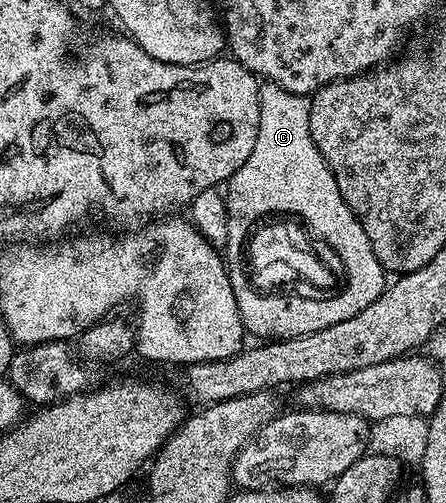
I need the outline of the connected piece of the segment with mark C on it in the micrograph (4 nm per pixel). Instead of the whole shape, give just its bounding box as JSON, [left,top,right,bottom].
[224,81,388,341]

